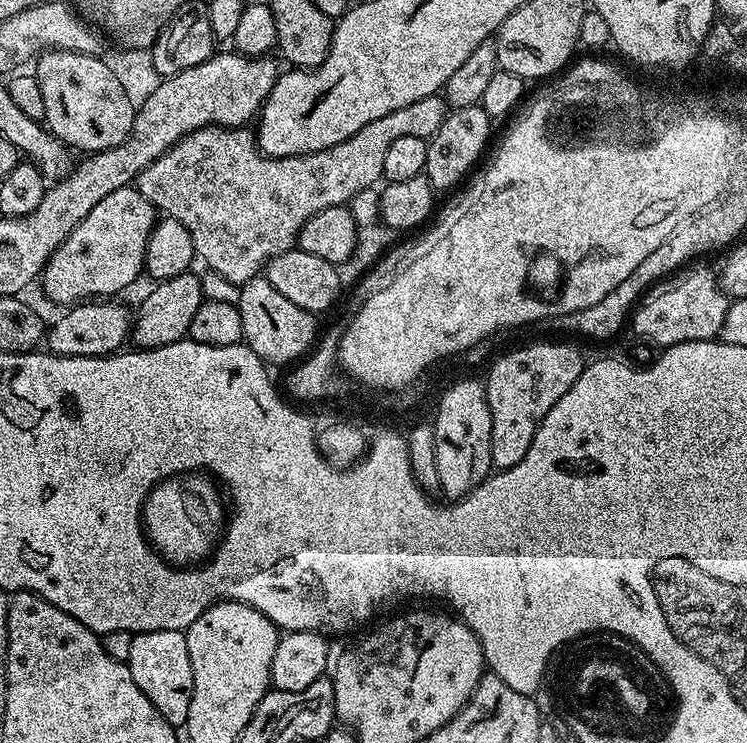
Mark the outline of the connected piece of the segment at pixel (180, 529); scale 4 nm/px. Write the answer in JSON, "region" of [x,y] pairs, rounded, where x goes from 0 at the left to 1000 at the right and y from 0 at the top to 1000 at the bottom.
{"region":[[[273,638],[214,647],[189,684],[189,700],[199,731],[225,758],[237,762],[257,762],[277,752],[303,708],[303,681],[301,677],[299,681],[295,668],[288,647]]]}

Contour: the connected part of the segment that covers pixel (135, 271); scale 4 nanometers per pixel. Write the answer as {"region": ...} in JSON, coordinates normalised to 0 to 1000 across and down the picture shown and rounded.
{"region":[[[175,252],[153,256],[153,261],[142,261],[104,304],[86,322],[86,328],[72,336],[72,342],[59,359],[56,378],[59,377],[59,393],[75,409],[95,412],[103,406],[116,405],[119,401],[150,401],[154,393],[171,388],[193,366],[193,349],[195,347],[195,331],[201,326],[203,306],[212,295],[212,281],[193,265],[186,256]]]}

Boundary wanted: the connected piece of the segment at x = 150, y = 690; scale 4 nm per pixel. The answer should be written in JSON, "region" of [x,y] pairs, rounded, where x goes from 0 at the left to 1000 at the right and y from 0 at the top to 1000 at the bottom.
{"region":[[[206,848],[205,851],[183,851],[174,864],[174,886],[169,891],[174,902],[174,913],[185,922],[185,929],[201,939],[201,950],[222,966],[232,977],[250,976],[254,961],[254,939],[260,934],[260,902],[254,896],[254,875],[249,869],[249,855],[238,848]]]}

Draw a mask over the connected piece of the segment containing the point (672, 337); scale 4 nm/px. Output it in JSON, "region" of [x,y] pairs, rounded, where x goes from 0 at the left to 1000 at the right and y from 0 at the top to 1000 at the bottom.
{"region":[[[932,358],[917,359],[874,382],[857,400],[843,425],[843,441],[846,436],[858,459],[890,470],[913,460],[957,458],[963,454],[967,433],[975,421],[976,400],[965,388],[957,365],[926,359]]]}

